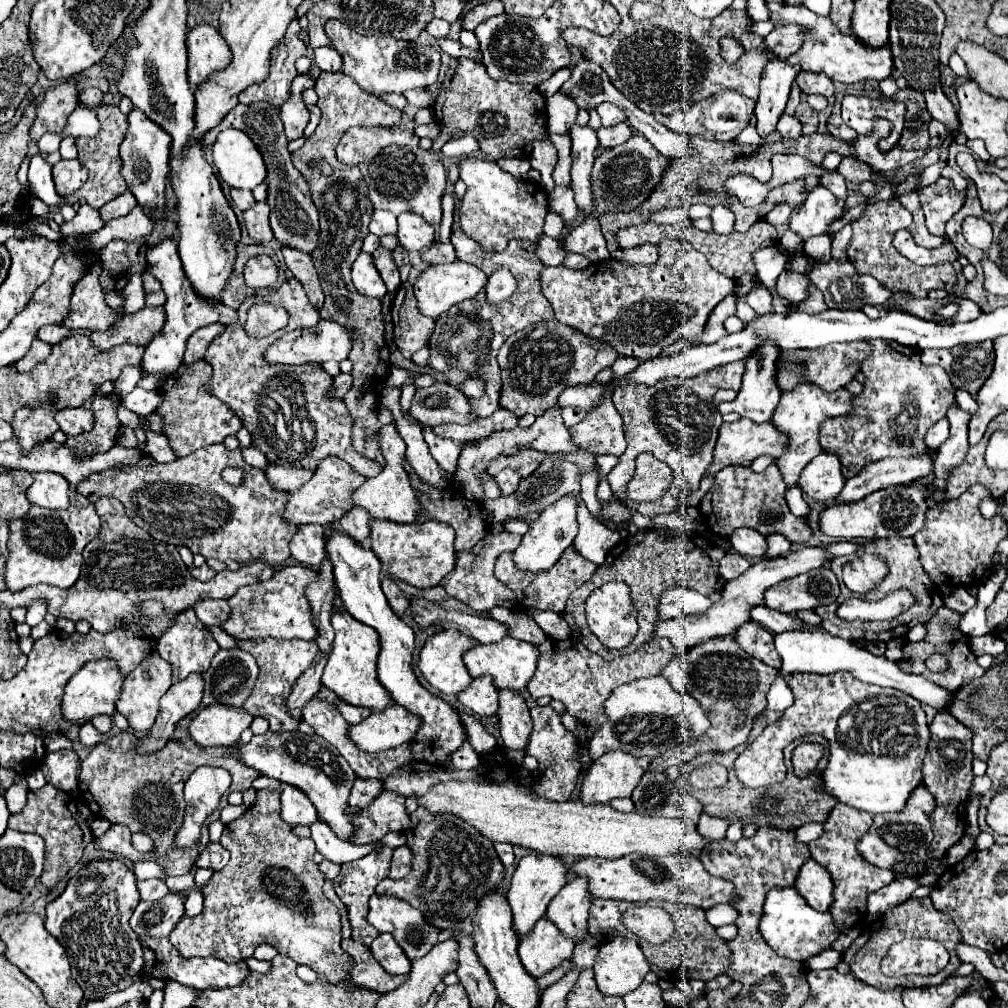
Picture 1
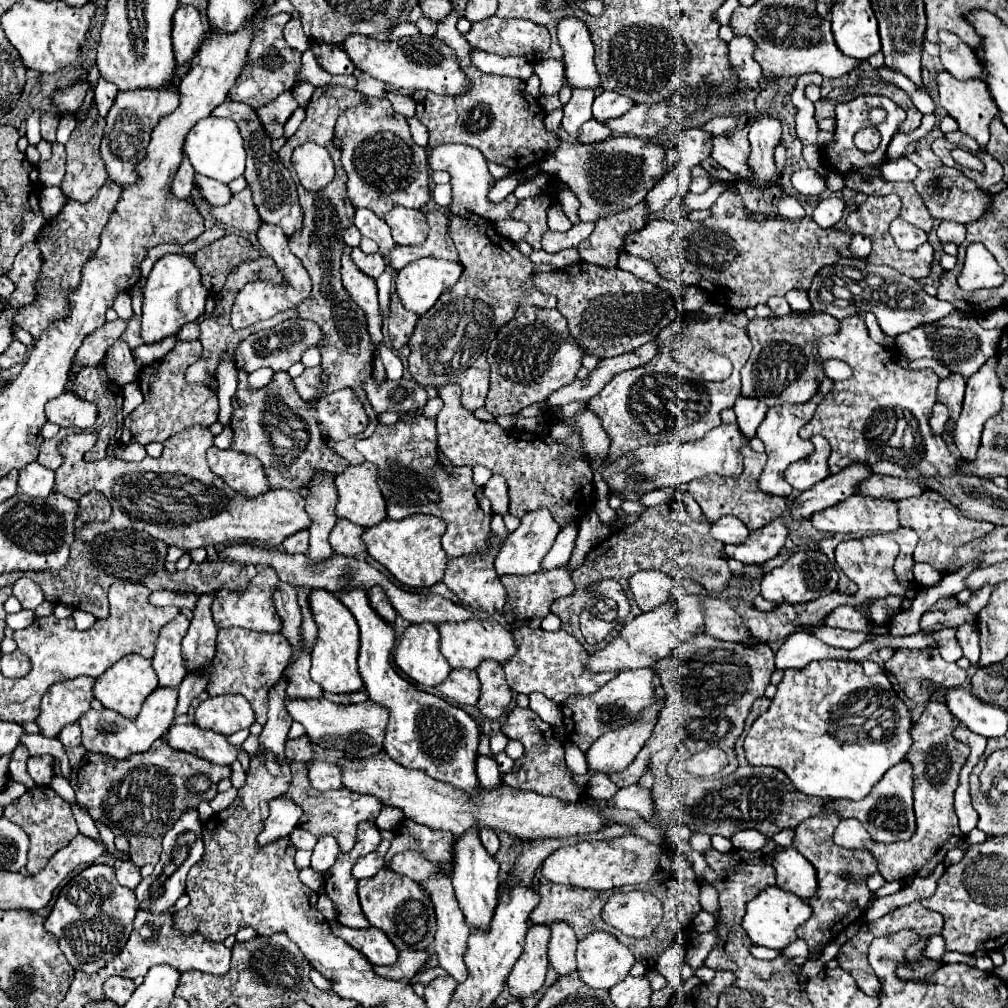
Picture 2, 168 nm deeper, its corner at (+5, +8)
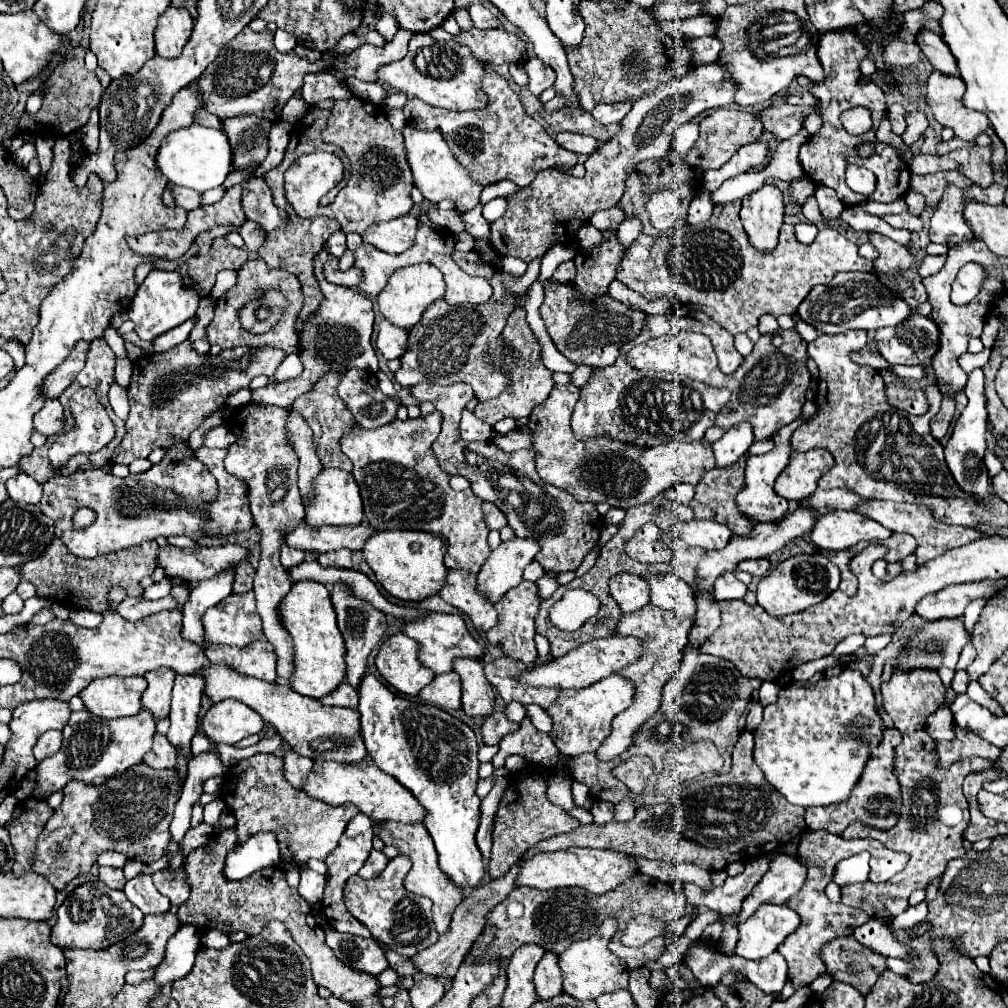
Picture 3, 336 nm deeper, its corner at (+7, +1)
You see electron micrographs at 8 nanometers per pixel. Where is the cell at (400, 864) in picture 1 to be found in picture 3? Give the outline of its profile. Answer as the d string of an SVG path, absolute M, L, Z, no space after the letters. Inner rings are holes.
M373 849L371 855L369 855L369 859L365 861L365 865L361 867L359 877L363 877L363 879L375 879L377 875L381 875L381 871L387 867L387 863L389 863L389 859L385 857L385 853Z

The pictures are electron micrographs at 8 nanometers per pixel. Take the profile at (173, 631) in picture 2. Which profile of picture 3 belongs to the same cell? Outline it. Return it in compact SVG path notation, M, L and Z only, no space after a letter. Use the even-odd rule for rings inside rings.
M161 667L157 671L149 671L145 675L149 687L145 689L141 701L143 707L153 711L153 715L157 715L157 719L163 719L169 715L169 707L171 707L171 689L173 689L173 669L169 667Z

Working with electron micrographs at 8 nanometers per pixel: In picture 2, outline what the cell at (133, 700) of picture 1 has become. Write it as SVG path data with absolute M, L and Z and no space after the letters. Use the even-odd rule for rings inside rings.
M129 654L125 658L121 658L119 662L115 662L111 668L107 668L107 672L103 672L103 676L99 676L93 684L93 696L105 706L115 710L117 714L133 720L139 714L139 708L143 704L143 700L157 688L157 676L155 670L151 668L151 660L137 656L137 654Z

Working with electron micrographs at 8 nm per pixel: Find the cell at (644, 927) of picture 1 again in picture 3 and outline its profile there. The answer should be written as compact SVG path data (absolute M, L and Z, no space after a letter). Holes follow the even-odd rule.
M609 915L589 939L573 943L567 951L559 955L559 967L565 975L565 981L563 981L565 993L573 995L579 1001L585 1001L585 999L597 999L601 993L627 989L629 973L625 965L619 961L619 957L615 957L607 946L615 933L617 933L617 915Z

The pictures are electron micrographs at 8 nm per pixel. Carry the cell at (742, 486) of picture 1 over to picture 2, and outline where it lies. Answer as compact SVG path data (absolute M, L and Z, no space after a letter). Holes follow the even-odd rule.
M743 446L739 452L741 452L743 462L745 462L745 470L743 470L741 476L737 476L737 478L725 478L725 476L711 474L711 476L705 476L705 478L699 478L699 480L689 482L687 488L689 488L689 492L693 494L693 498L697 500L697 504L701 506L701 510L703 510L703 514L707 516L709 522L719 520L719 518L725 516L725 514L733 514L733 516L737 516L749 530L757 530L757 528L767 526L771 520L779 518L779 516L787 510L789 504L787 504L787 500L781 498L781 496L763 494L763 492L759 490L759 486L757 486L759 472L763 470L763 464L767 462L767 456L753 452L749 446Z

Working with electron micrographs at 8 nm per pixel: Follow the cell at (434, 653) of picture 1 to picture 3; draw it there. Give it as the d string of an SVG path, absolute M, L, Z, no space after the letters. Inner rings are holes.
M397 633L381 645L375 665L387 683L391 683L397 691L417 695L435 677L435 673L419 661L419 651L419 641Z

